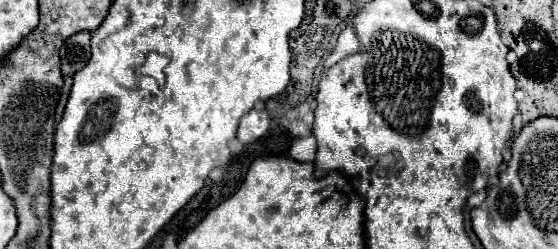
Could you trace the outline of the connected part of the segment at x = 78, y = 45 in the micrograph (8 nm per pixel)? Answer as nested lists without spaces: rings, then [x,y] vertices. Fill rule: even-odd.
[[[79,32],[73,34],[69,40],[65,40],[65,44],[61,46],[61,66],[63,66],[63,74],[73,76],[75,72],[79,72],[81,68],[87,66],[89,58],[91,58],[91,50],[89,50],[89,32]]]

